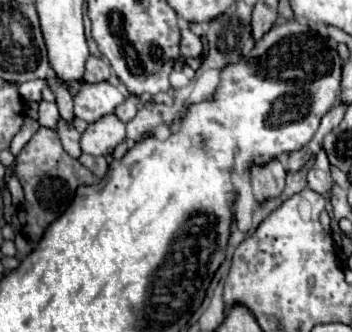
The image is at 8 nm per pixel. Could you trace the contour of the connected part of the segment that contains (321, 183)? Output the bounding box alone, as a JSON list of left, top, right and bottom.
[306,151,334,213]

